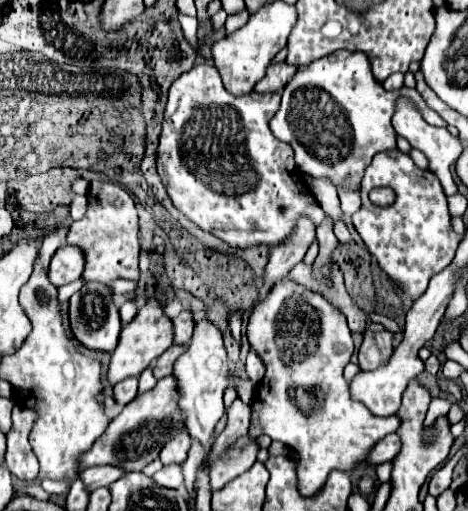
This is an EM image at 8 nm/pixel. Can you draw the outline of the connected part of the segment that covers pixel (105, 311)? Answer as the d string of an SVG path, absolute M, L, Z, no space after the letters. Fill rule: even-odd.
M85 283L69 301L69 323L71 323L73 337L79 343L83 343L89 349L113 353L123 325L119 319L119 307L113 301L111 287L97 287L95 283Z

